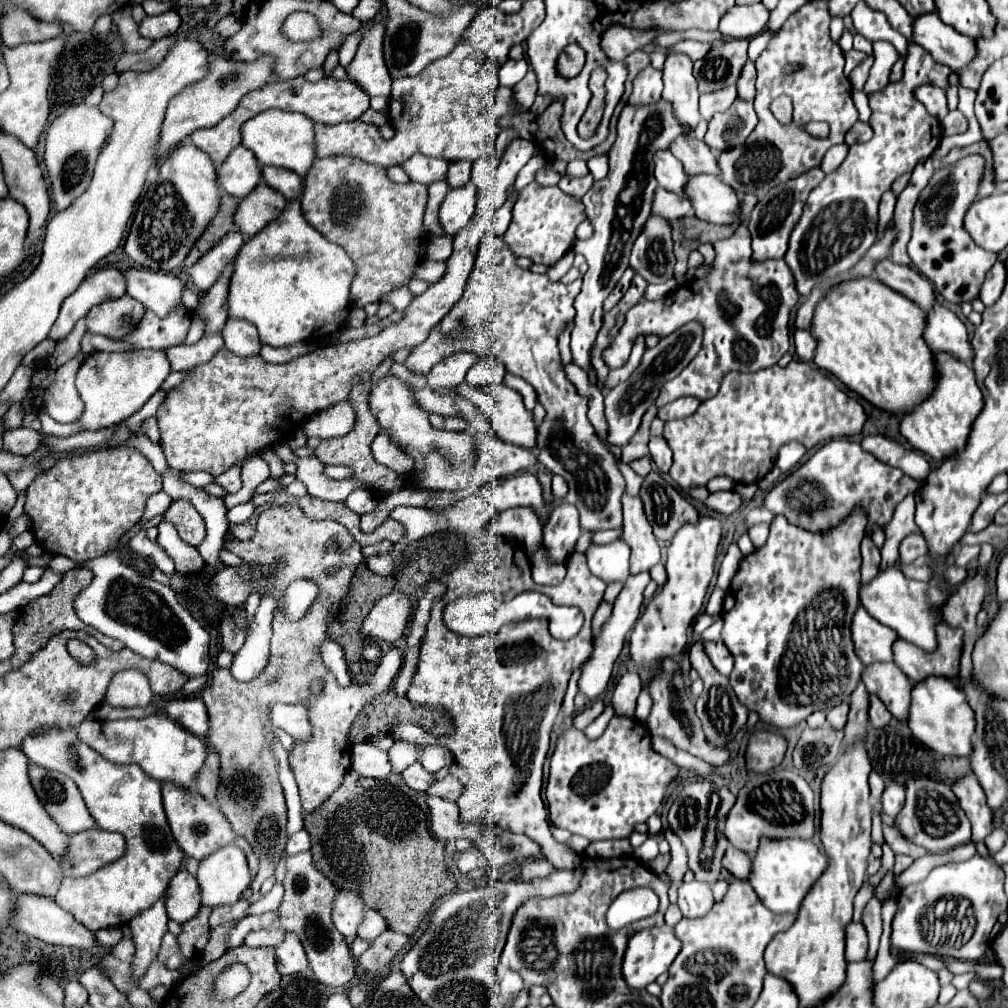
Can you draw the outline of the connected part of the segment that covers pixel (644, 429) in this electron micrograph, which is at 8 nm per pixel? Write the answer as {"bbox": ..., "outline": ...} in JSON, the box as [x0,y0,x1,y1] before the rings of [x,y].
{"bbox":[623,405,657,463],"outline":[[[651,405],[651,407],[647,409],[647,413],[643,415],[643,421],[641,421],[639,431],[637,431],[637,433],[631,437],[631,441],[623,447],[623,461],[625,461],[625,463],[631,463],[631,461],[635,461],[635,459],[639,459],[639,457],[643,457],[643,455],[649,455],[649,451],[647,451],[649,425],[651,425],[651,421],[655,419],[655,415],[657,415],[657,407]]]}

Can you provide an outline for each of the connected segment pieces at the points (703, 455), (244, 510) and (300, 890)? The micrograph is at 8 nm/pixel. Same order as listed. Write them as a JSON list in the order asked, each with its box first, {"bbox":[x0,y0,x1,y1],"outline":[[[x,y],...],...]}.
[{"bbox":[663,361,867,489],"outline":[[[791,361],[787,367],[767,367],[757,373],[739,373],[731,371],[715,397],[703,401],[695,415],[679,421],[667,421],[663,437],[673,451],[673,467],[669,471],[671,479],[681,489],[703,487],[713,477],[727,475],[735,483],[757,483],[763,479],[775,465],[777,453],[785,443],[799,441],[807,449],[813,449],[833,437],[851,437],[861,433],[867,415],[863,407],[841,391],[829,377],[825,377],[817,367],[805,361]]]},{"bbox":[227,503,255,527],"outline":[[[251,503],[237,505],[237,507],[229,509],[229,511],[227,511],[227,521],[229,521],[229,527],[231,527],[231,525],[237,525],[237,523],[245,523],[245,521],[249,519],[249,515],[253,513],[253,509],[255,509],[255,505],[251,505]]]},{"bbox":[275,851,355,987],"outline":[[[310,851],[288,856],[285,864],[286,874],[285,881],[283,881],[285,895],[279,905],[279,919],[275,927],[297,933],[309,957],[309,965],[315,977],[323,985],[341,987],[353,979],[355,961],[353,961],[353,955],[345,937],[335,929],[333,919],[331,919],[331,909],[333,909],[337,887],[321,871],[313,867]]]}]

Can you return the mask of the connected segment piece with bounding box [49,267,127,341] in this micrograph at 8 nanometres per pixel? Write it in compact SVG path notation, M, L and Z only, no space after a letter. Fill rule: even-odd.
M113 267L99 269L93 275L85 277L79 289L63 301L59 317L49 333L49 339L53 341L65 339L71 333L77 319L81 319L91 311L91 307L107 299L119 299L125 293L125 287L127 287L127 281L123 271Z

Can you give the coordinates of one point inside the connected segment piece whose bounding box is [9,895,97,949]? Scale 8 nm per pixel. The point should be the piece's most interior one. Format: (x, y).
(40, 917)

